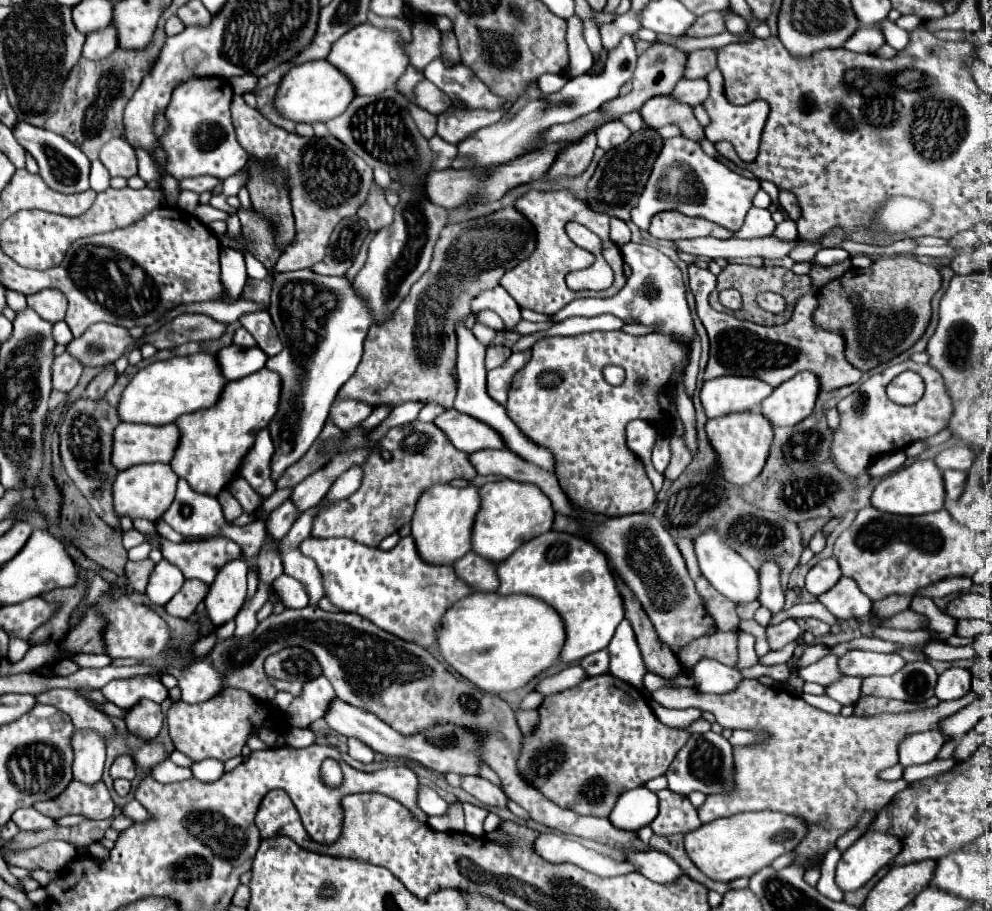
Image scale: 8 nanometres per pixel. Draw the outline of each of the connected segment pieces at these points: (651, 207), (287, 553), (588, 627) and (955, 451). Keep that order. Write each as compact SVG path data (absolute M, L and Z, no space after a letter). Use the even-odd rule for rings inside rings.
M684 137L666 139L656 163L652 167L652 175L640 195L638 205L632 209L632 221L640 229L648 229L650 219L660 211L680 211L688 217L708 219L728 231L738 231L744 223L748 209L752 207L752 199L758 193L758 179L746 179L716 159L708 157L696 141Z
M316 507L302 513L300 519L292 525L292 529L278 544L280 561L284 563L284 573L294 577L296 581L300 581L308 589L310 605L318 605L318 601L322 597L326 597L324 585L322 585L322 575L320 575L320 569L316 567L316 561L308 559L300 551L300 543L302 543L302 539L308 537L308 533L312 529L312 519L316 513L318 513Z
M548 531L524 543L498 565L498 593L536 595L552 605L566 623L566 643L560 661L574 663L582 657L606 649L616 627L624 619L624 601L606 555L584 537Z
M954 445L944 449L938 457L936 457L936 465L940 469L960 469L960 471L968 471L972 465L972 449L968 445Z

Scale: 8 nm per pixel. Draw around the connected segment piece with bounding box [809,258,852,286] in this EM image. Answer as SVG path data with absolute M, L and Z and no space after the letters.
M851 258L844 262L827 267L812 267L809 276L812 278L813 286L824 286L835 278L842 276L847 270L852 268Z

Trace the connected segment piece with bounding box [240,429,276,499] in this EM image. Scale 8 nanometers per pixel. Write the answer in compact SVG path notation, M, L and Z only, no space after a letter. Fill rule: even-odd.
M262 429L256 435L256 443L250 449L250 453L244 457L240 475L260 493L264 499L270 497L276 491L276 483L270 479L270 459L274 455L274 445L270 439L270 433Z

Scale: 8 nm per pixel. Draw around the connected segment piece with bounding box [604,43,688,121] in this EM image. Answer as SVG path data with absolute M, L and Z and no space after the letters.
M652 43L640 57L638 57L638 65L636 65L636 71L634 71L634 89L630 91L630 95L626 97L616 97L608 103L604 103L604 111L608 111L608 115L612 115L610 121L616 121L620 119L622 115L626 113L632 113L632 111L640 111L642 105L652 99L652 97L664 97L664 95L670 95L674 85L678 83L678 79L682 79L682 73L684 73L684 65L686 65L686 51L674 47L674 45L668 45L668 43Z

